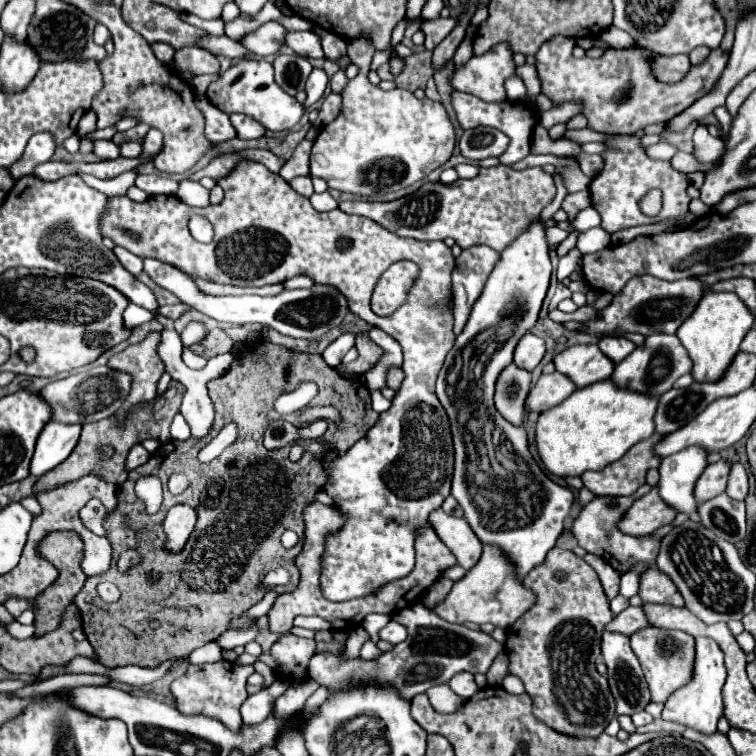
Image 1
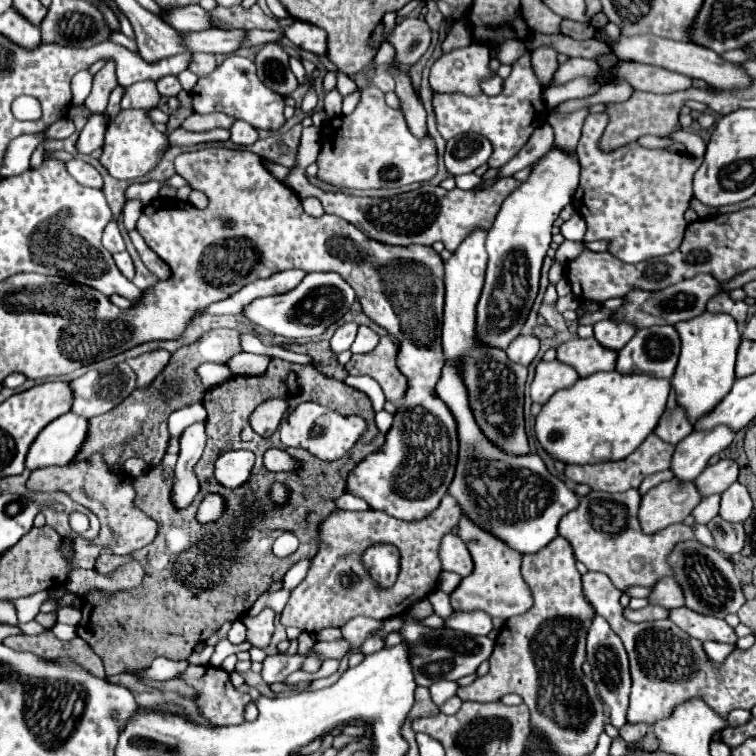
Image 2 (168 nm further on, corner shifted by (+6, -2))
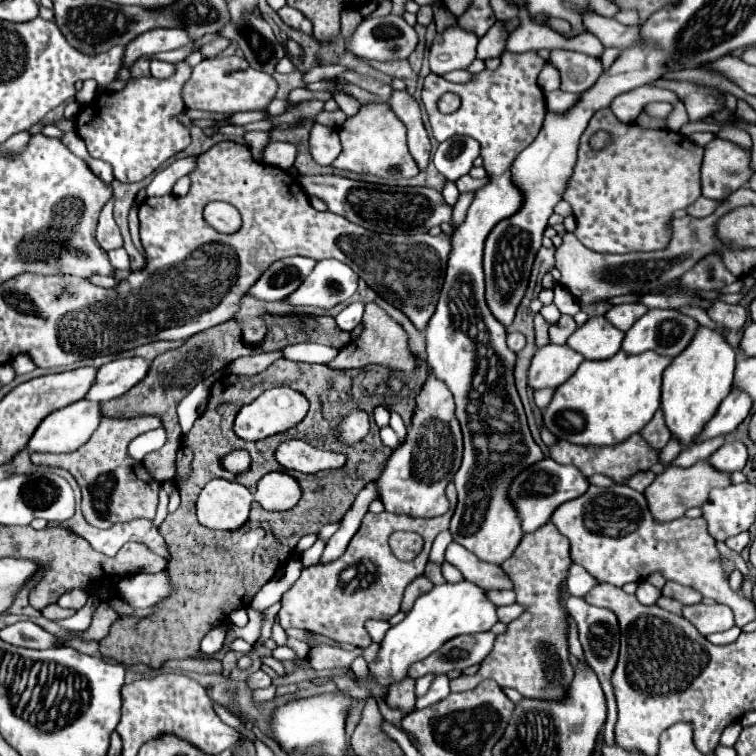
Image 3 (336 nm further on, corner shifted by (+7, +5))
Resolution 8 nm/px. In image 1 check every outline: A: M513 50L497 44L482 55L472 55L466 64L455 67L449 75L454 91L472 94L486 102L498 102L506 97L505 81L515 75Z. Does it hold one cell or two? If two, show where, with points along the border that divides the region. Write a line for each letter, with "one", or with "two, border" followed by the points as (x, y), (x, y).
A: one

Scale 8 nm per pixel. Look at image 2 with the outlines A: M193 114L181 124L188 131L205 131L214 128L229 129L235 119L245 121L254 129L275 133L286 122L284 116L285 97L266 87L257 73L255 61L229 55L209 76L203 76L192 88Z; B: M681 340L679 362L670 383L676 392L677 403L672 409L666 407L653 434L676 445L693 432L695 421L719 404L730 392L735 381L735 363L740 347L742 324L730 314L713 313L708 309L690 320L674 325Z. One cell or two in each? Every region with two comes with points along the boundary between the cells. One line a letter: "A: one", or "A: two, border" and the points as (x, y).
A: two, border (194, 112), (210, 113), (219, 111), (235, 118)
B: two, border (677, 403), (684, 408), (689, 421), (693, 424)

